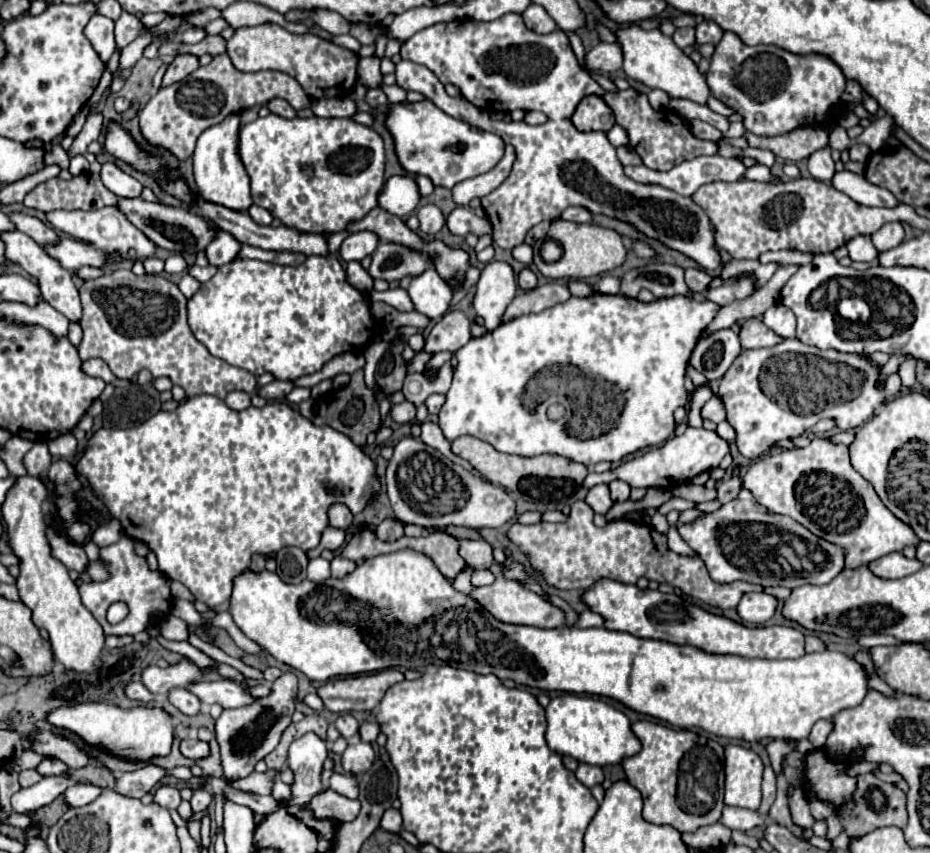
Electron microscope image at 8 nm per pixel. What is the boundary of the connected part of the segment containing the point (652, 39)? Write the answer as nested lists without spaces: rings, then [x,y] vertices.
[[[637,24],[625,26],[617,32],[617,40],[623,48],[623,72],[627,78],[643,82],[649,88],[659,88],[671,98],[683,98],[697,104],[707,104],[711,88],[707,86],[707,76],[699,66],[673,42],[671,36],[661,34],[661,30],[641,30]]]

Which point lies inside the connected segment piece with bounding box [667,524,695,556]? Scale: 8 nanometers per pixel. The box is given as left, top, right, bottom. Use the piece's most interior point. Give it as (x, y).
(676, 543)

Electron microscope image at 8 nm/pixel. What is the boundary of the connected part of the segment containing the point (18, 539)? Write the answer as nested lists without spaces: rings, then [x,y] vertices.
[[[33,476],[17,478],[15,492],[7,494],[3,504],[3,522],[7,526],[9,542],[13,552],[19,556],[21,574],[17,578],[17,588],[21,602],[33,610],[35,626],[49,632],[53,646],[53,656],[71,672],[93,674],[103,668],[101,652],[105,648],[105,634],[101,624],[87,612],[81,604],[77,584],[69,578],[67,568],[49,554],[49,542],[45,536],[45,522],[41,504],[47,498],[47,486],[43,480]]]

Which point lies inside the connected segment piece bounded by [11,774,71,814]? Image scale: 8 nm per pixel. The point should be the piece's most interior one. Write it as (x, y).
(27, 800)

